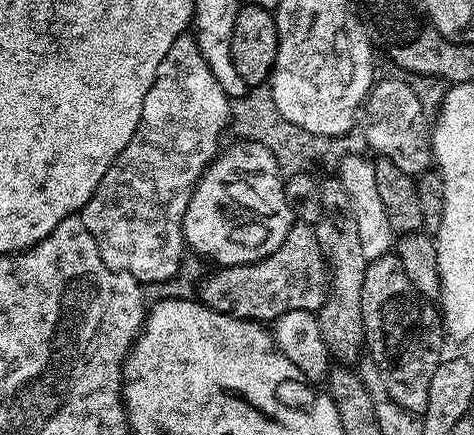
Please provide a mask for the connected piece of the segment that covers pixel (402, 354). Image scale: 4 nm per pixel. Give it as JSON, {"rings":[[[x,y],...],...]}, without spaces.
{"rings":[[[397,255],[377,257],[367,264],[362,288],[365,348],[382,372],[390,398],[408,412],[419,415],[426,410],[432,375],[436,375],[436,367],[444,360],[444,333],[438,326],[440,317],[435,306],[433,309],[430,305],[433,304],[412,287],[412,279],[404,275]]]}

